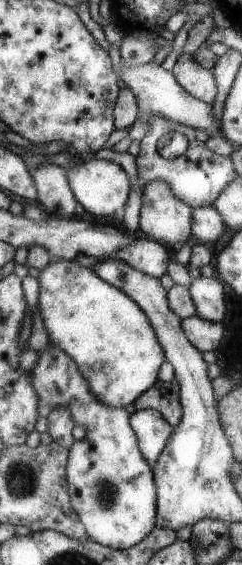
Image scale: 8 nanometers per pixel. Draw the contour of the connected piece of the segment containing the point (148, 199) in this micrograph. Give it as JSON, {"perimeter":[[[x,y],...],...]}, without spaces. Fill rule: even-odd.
{"perimeter":[[[163,181],[143,183],[142,203],[140,207],[139,227],[142,235],[160,242],[167,248],[178,249],[183,245],[196,243],[193,237],[194,210],[193,207],[175,197],[170,185]]]}

